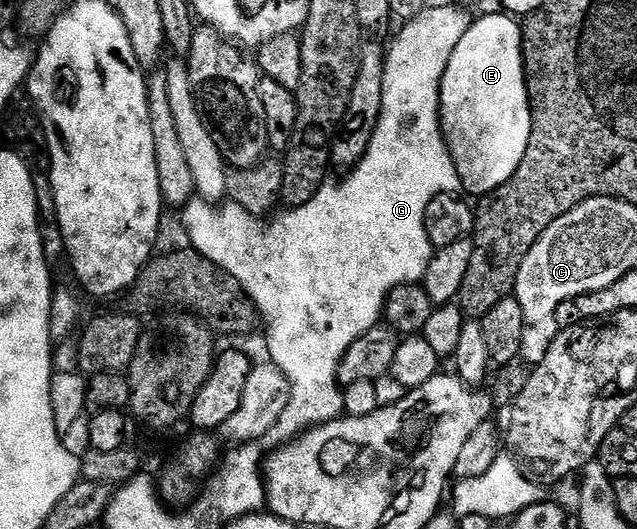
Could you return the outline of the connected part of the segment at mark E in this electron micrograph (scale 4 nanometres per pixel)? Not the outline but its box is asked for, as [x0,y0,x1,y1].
[441,18,534,197]

